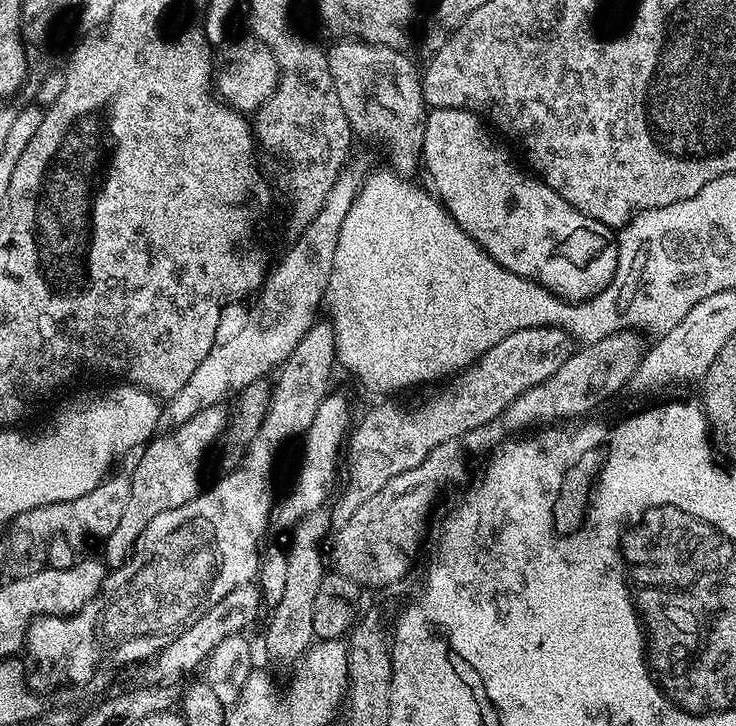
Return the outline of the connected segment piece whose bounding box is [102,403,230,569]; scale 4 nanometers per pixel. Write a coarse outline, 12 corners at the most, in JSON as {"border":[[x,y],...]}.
{"border":[[223,403],[139,453],[126,514],[102,544],[109,569],[132,555],[149,516],[202,491],[223,437]]}

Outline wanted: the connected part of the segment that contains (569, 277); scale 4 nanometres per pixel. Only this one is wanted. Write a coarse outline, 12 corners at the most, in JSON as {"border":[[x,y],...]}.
{"border":[[434,108],[422,164],[458,226],[569,302],[618,240],[467,108]]}

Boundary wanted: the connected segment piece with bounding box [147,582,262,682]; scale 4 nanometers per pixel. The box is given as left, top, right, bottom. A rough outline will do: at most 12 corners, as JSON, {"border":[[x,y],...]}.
{"border":[[259,583],[230,590],[151,661],[147,679],[197,669],[260,616]]}

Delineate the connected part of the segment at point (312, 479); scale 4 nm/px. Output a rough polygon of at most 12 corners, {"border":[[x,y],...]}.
{"border":[[329,391],[302,437],[292,489],[272,505],[287,533],[319,512],[336,455],[349,439],[352,408]]}

